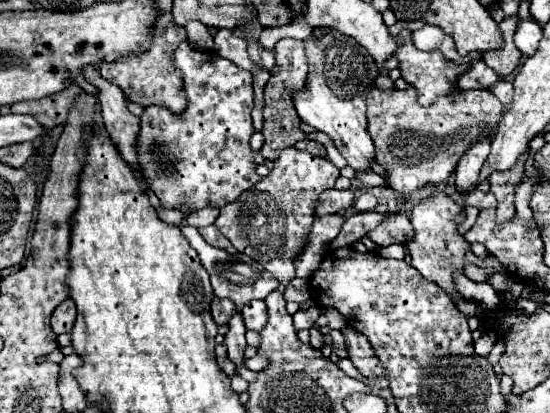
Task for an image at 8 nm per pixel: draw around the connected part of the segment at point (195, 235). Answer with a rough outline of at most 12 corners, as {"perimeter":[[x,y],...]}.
{"perimeter":[[151,194],[159,218],[197,250],[217,298],[237,308],[279,286],[259,262],[207,244]]}

